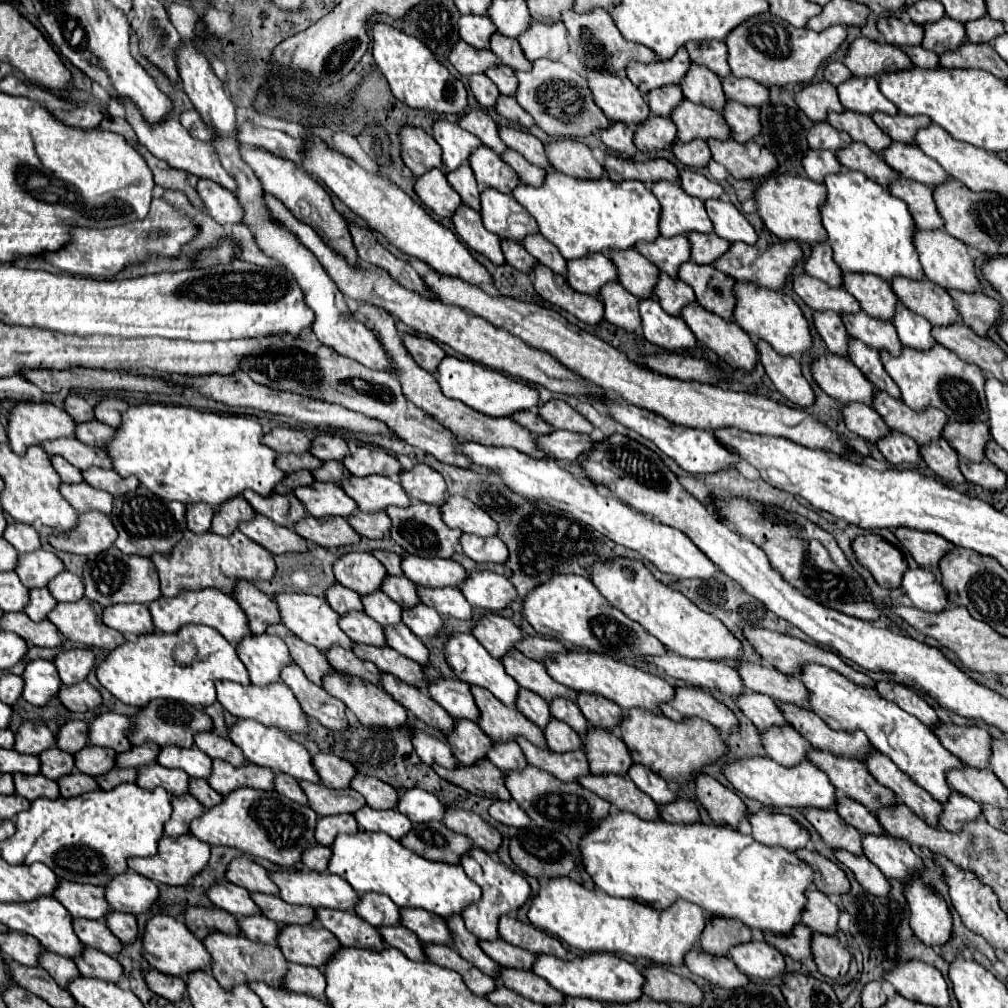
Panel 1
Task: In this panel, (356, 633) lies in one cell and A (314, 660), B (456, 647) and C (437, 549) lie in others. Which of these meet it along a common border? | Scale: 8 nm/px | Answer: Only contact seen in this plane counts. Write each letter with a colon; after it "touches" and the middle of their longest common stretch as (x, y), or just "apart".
A: apart
B: apart
C: apart

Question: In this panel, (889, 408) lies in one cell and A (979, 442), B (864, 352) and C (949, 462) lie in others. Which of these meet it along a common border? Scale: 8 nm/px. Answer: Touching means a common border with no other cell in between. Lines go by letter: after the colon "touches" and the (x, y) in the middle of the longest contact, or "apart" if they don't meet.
A: touches (944, 429)
B: touches (888, 394)
C: touches (930, 442)

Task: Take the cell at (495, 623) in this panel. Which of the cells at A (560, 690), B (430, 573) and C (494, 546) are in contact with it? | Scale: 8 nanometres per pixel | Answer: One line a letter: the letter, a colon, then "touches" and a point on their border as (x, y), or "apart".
A: touches (508, 653)
B: apart
C: apart

